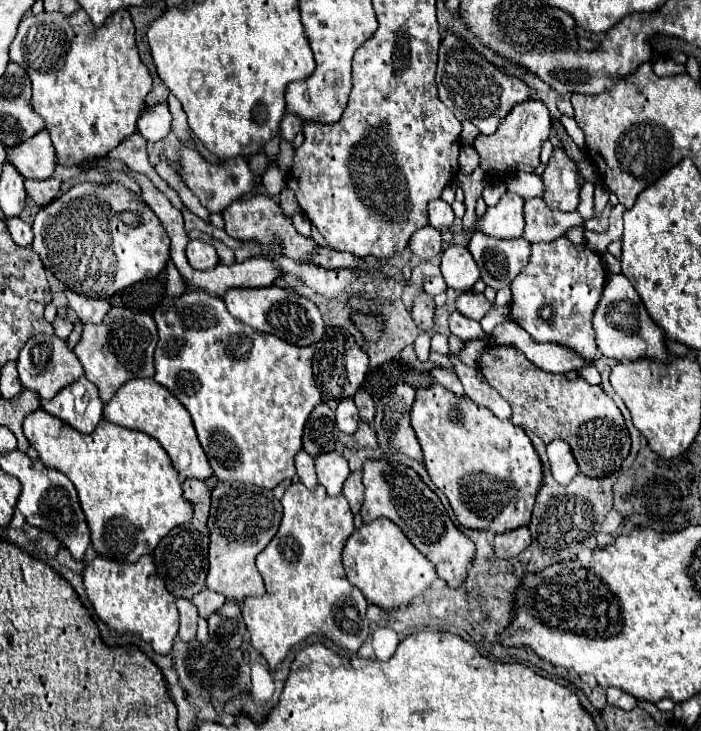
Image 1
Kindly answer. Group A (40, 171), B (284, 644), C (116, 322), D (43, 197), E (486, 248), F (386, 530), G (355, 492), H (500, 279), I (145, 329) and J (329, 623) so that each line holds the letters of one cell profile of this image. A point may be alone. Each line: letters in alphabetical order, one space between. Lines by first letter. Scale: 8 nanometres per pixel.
A
B J
C I
D
E H
F
G

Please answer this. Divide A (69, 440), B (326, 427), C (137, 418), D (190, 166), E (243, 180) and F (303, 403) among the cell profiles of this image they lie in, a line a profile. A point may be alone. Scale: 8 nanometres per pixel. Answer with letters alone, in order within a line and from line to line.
A
B
C
D E
F

